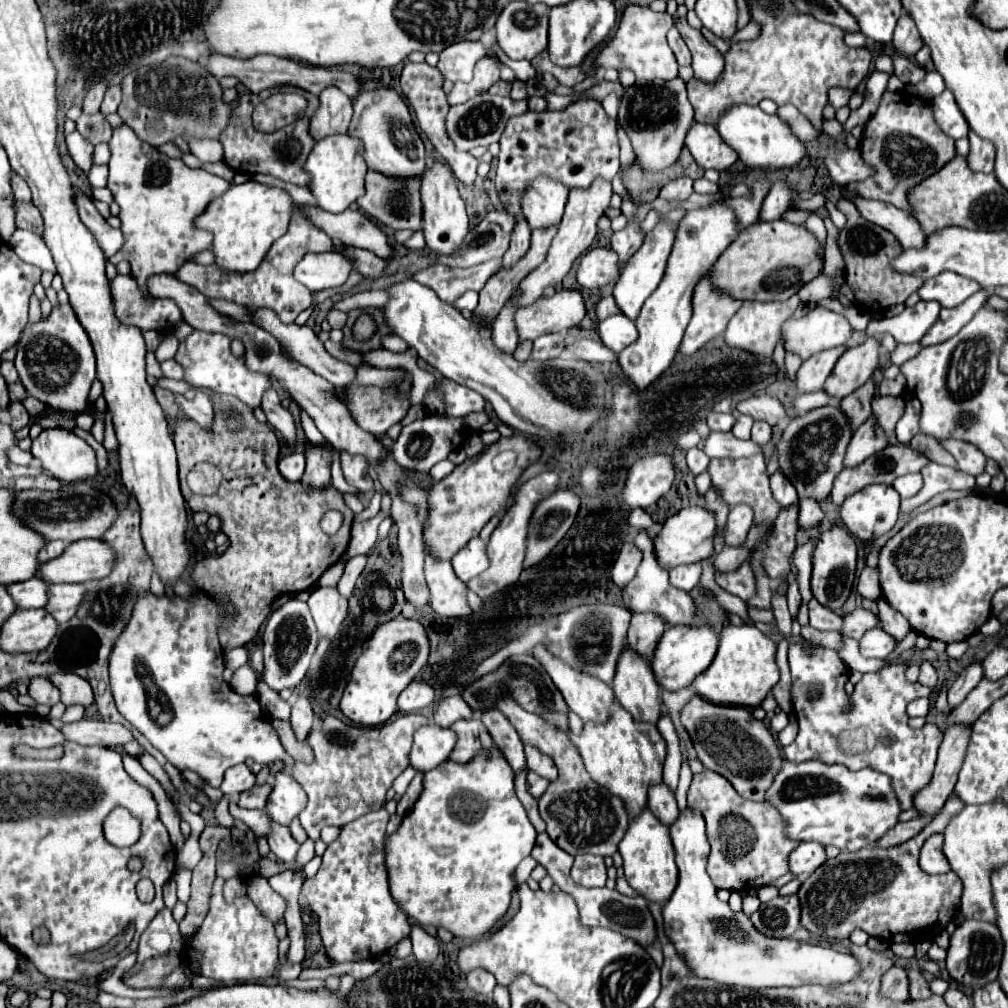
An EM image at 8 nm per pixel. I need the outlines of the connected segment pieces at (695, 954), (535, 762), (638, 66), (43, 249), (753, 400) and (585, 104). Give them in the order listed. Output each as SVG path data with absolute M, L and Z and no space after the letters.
M687 808L679 814L677 822L671 826L671 840L679 868L679 884L663 906L663 922L667 938L673 942L677 954L685 960L693 976L715 980L723 986L779 988L843 984L859 974L859 964L851 954L827 946L799 944L793 938L769 938L755 930L747 914L735 914L727 902L719 902L717 888L705 870L709 842L699 812Z
M525 746L525 758L527 758L529 770L533 770L535 774L547 778L549 782L553 782L557 778L557 768L555 768L553 760L549 756L545 756L543 752L535 750L533 746Z
M627 4L617 24L617 30L611 40L607 40L593 64L597 68L615 68L615 70L631 70L639 80L673 80L677 76L677 62L667 44L667 32L673 26L673 18L667 12L655 12L649 6Z
M17 230L11 236L9 246L15 250L15 254L21 260L39 266L41 270L51 270L53 274L57 274L55 262L51 258L51 252L49 252L49 248L45 246L45 242L37 234L31 234L29 230Z
M751 396L751 398L737 404L737 412L747 414L755 420L763 420L771 426L775 426L775 422L779 418L787 418L783 404L773 396Z
M577 100L563 110L527 112L511 118L501 136L501 152L497 156L495 188L505 210L515 216L511 246L503 256L503 266L513 266L527 254L531 228L521 212L523 190L539 176L561 182L571 188L587 188L595 178L613 180L619 172L619 142L615 136L615 122L605 114L601 102Z

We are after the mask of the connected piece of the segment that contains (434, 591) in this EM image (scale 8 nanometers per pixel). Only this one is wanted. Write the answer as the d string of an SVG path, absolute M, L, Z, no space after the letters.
M425 558L425 580L431 592L431 608L445 618L467 618L471 608L467 604L467 586L455 576L451 562L435 562Z

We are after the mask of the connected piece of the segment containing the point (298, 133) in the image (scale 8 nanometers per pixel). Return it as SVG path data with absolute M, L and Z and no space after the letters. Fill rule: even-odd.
M299 90L299 94L303 94L309 100L309 108L307 108L305 116L301 120L297 120L297 122L281 128L281 130L271 132L271 134L257 132L253 128L253 124L251 124L251 112L253 112L253 108L259 102L259 94L245 92L245 94L239 96L239 104L233 110L231 126L227 126L227 130L223 130L223 134L219 138L221 144L223 144L223 148L225 148L225 162L233 170L247 172L247 174L267 174L267 176L273 176L277 180L291 182L291 184L297 184L297 186L307 186L309 184L309 176L307 176L307 172L305 172L303 166L307 162L309 152L315 146L315 138L309 134L307 126L309 126L311 116L319 108L319 96L303 92L303 90ZM283 138L285 138L285 144L283 144ZM299 142L301 142L301 162L299 162Z

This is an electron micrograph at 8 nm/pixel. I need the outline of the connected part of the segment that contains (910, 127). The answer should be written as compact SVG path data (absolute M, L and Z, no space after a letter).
M907 90L883 94L877 112L865 124L859 144L861 156L869 166L875 168L875 176L849 184L849 188L863 198L883 200L901 210L909 210L907 190L955 158L953 148L953 138L939 130L929 100L913 96Z

